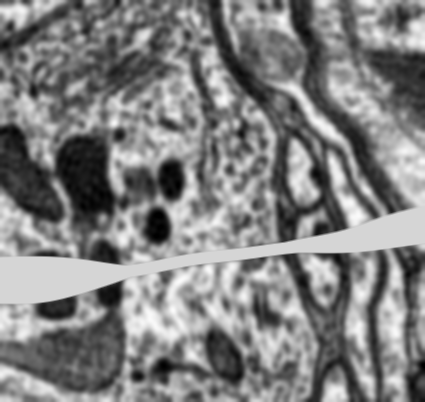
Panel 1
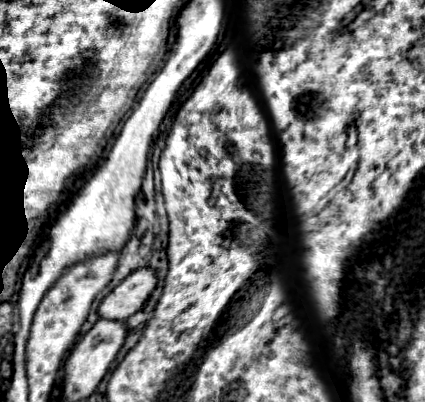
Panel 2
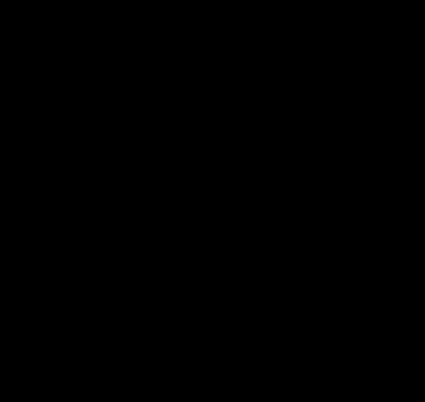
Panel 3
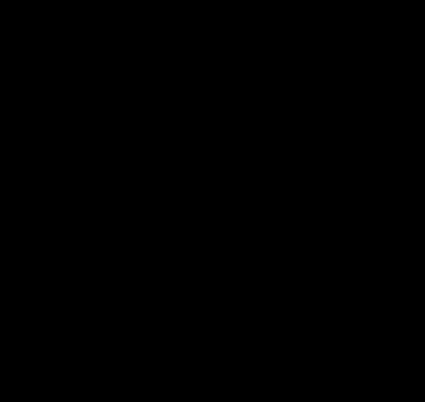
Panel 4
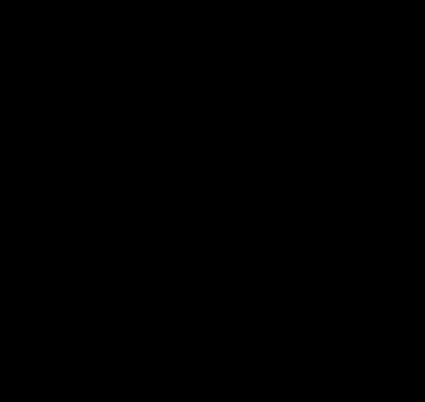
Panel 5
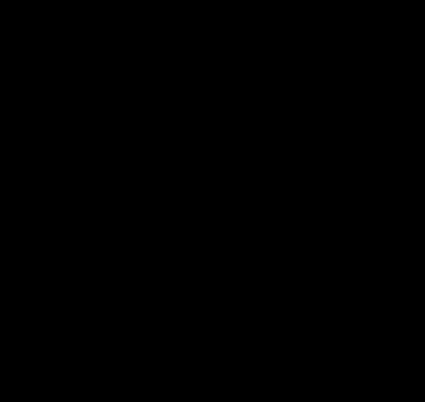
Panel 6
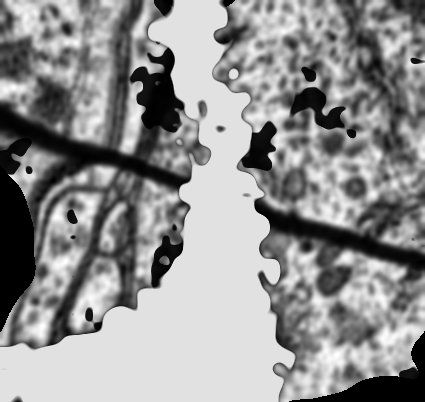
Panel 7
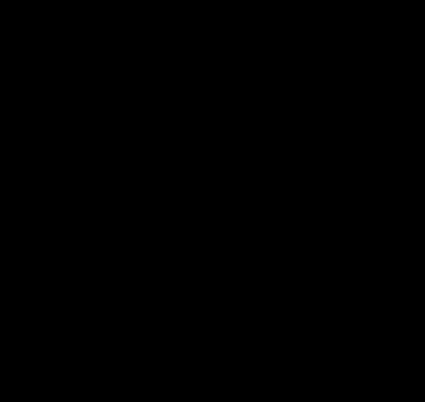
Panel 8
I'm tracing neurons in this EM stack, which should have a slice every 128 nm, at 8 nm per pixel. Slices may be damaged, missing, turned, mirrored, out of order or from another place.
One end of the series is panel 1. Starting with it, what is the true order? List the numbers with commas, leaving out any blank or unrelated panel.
1, 7, 2

